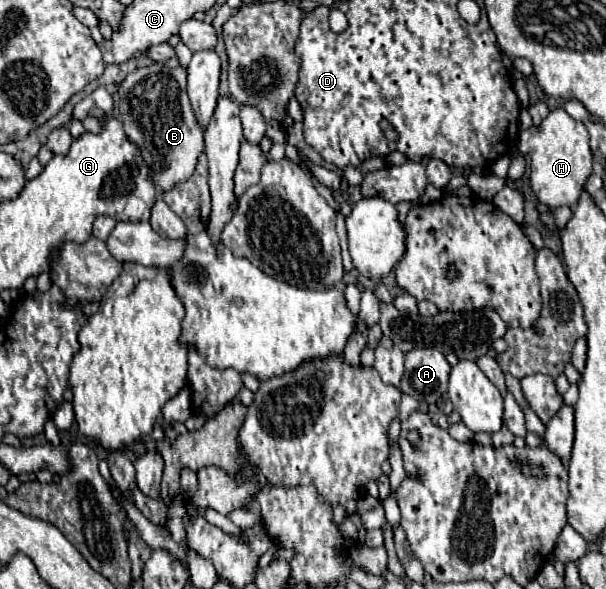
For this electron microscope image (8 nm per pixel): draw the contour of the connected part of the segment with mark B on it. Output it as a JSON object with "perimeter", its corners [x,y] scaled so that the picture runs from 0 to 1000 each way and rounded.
{"perimeter":[[[257,105],[211,126],[195,153],[195,194],[205,207],[208,231],[231,248],[234,265],[248,282],[248,299],[264,323],[281,323],[294,309],[314,302],[327,265],[337,258],[337,221],[320,197],[307,132],[310,119],[304,112],[277,115],[274,109]]]}

